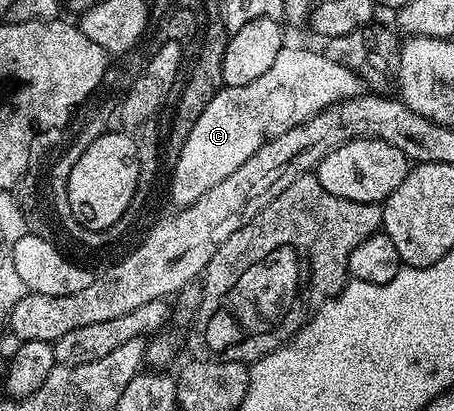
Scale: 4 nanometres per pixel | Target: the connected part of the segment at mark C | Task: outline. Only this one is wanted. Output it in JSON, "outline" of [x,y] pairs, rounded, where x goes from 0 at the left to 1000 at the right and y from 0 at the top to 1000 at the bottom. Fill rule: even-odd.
{"outline":[[[623,112],[617,131],[608,131],[608,151],[564,200],[546,200],[546,209],[491,209],[416,304],[419,324],[392,370],[383,431],[374,438],[377,491],[394,509],[412,506],[449,462],[467,462],[476,443],[493,443],[520,404],[537,404],[593,333],[626,326],[722,258],[791,231],[800,214],[782,175],[749,161],[749,151],[731,151],[716,124]]]}

